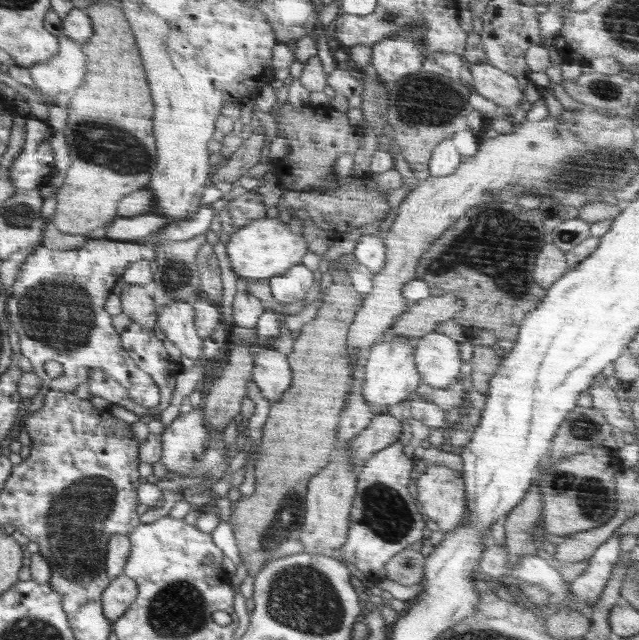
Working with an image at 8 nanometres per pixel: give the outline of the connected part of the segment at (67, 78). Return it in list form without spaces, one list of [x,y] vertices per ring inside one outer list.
[[[64,32],[60,36],[61,52],[47,64],[31,68],[32,77],[45,95],[60,92],[72,94],[89,74],[89,59],[83,52],[83,44],[69,38]]]

